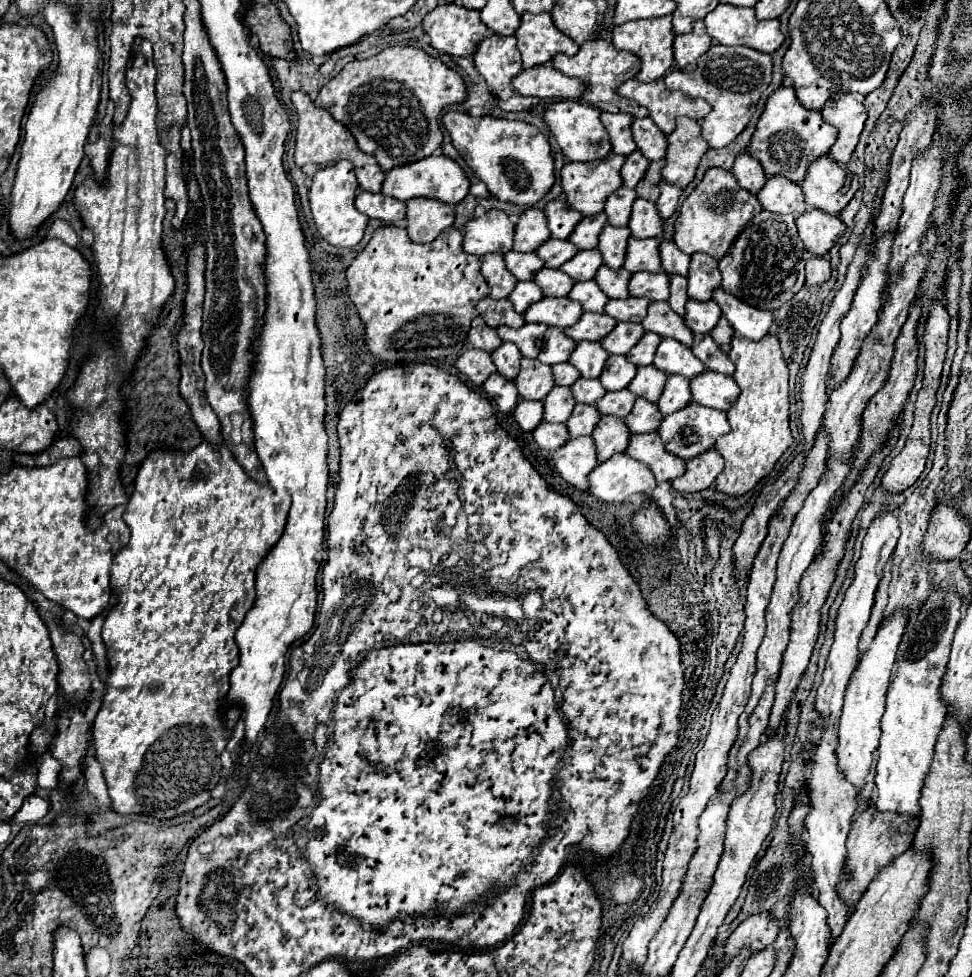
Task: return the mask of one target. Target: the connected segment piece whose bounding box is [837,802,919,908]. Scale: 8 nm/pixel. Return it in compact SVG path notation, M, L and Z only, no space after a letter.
M869 802L869 806L853 820L851 832L847 836L847 872L851 874L851 878L843 880L837 886L841 898L845 898L851 908L857 904L857 900L861 898L873 876L877 876L877 872L883 866L887 866L895 856L903 854L909 848L909 844L915 838L917 826L919 826L919 816L909 816L899 812L879 812L873 806L873 802Z

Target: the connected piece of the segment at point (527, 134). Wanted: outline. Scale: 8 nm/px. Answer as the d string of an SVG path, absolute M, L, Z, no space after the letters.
M447 112L441 122L451 134L453 146L471 166L475 176L485 182L487 190L501 202L533 206L555 184L555 160L551 156L547 136L541 134L537 126L491 116L473 118L465 112Z

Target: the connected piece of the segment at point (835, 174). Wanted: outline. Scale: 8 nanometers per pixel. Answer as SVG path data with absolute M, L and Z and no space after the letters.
M829 156L815 160L809 166L805 180L801 182L807 206L829 212L833 216L839 216L859 188L857 176L853 176L851 190L847 194L841 194L841 188L845 184L847 176L853 176L853 174L847 168L839 166L835 160L831 160Z

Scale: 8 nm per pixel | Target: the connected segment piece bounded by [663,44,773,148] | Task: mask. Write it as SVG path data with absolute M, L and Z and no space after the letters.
M713 44L705 56L697 62L697 70L693 72L669 72L663 80L669 90L681 90L693 98L703 98L707 100L713 110L709 116L701 120L703 126L703 136L711 148L725 148L731 144L749 124L751 112L755 104L759 102L761 94L765 88L771 84L771 68L773 68L773 58L769 54L753 52L753 48L745 46L721 46Z

